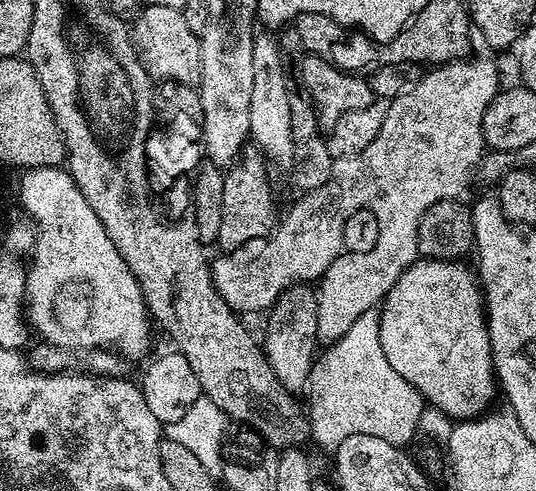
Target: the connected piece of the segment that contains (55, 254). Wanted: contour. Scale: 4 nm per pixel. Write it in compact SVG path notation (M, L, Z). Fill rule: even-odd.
M35 167L23 175L18 199L27 211L23 212L36 224L24 308L33 334L66 353L83 347L86 353L109 349L122 357L140 358L150 347L148 308L136 277L112 245L112 237L104 233L100 217L84 201L84 193L80 193L69 170Z

